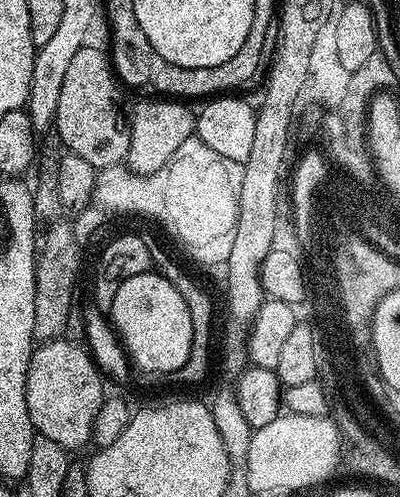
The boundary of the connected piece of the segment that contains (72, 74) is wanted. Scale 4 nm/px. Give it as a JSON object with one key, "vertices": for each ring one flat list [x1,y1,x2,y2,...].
{"vertices":[[81,47,79,53,71,57,71,65,67,65,63,89,59,92,55,133,61,139,61,147,98,169,124,164,127,157,129,128,117,104,117,87,119,80,110,56,99,49]]}

